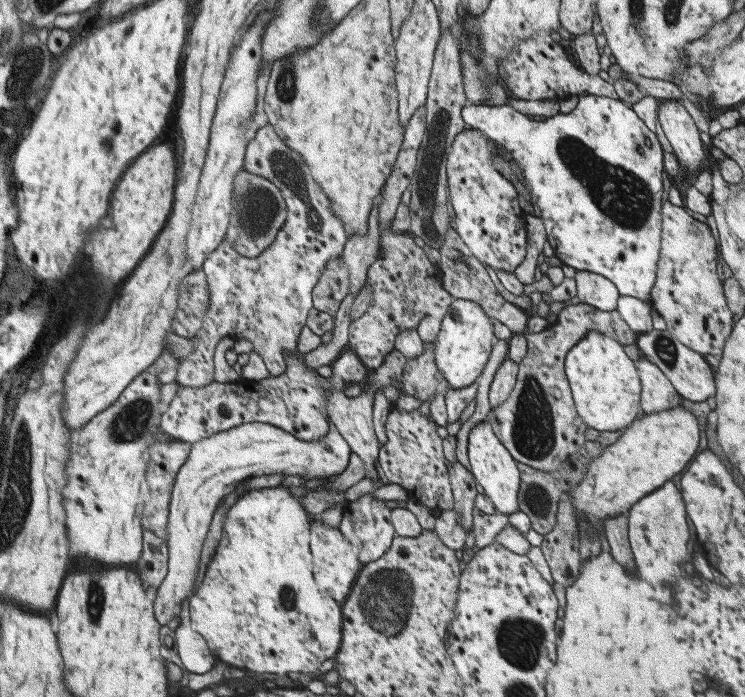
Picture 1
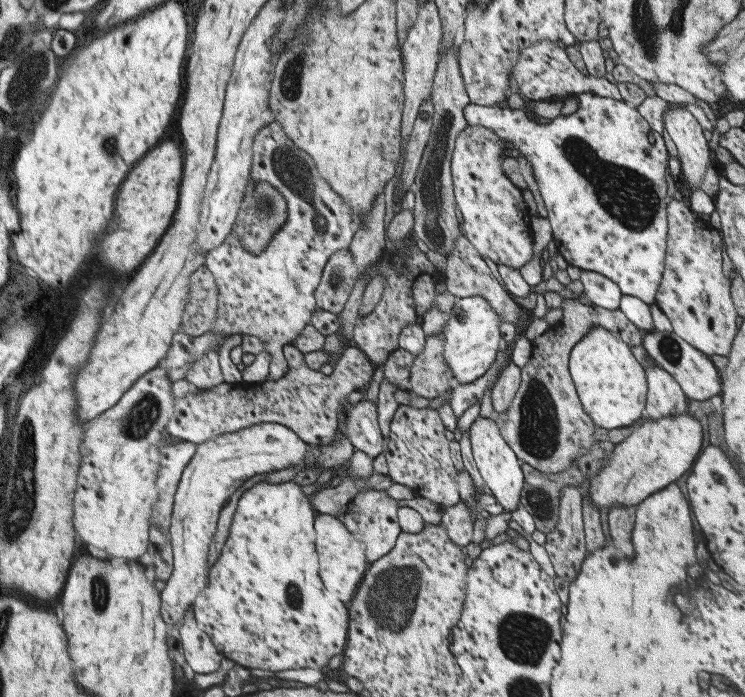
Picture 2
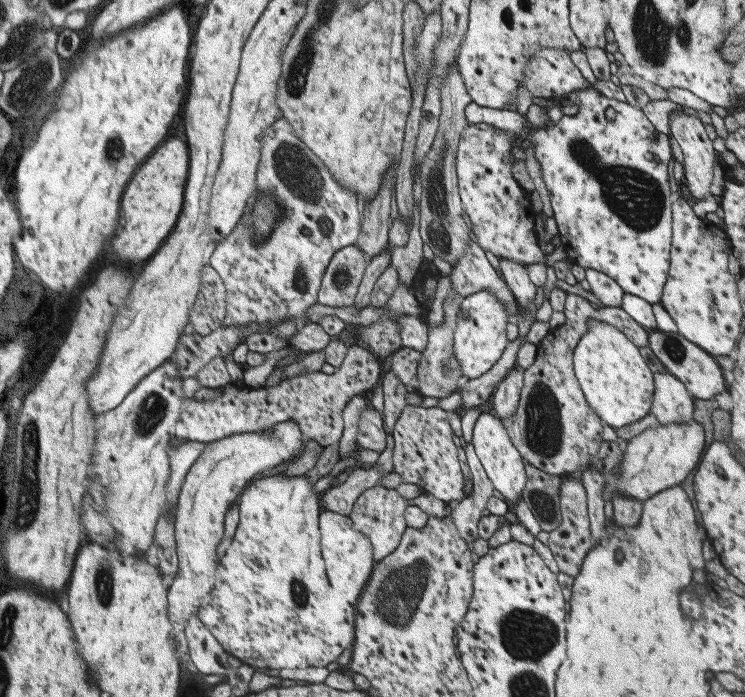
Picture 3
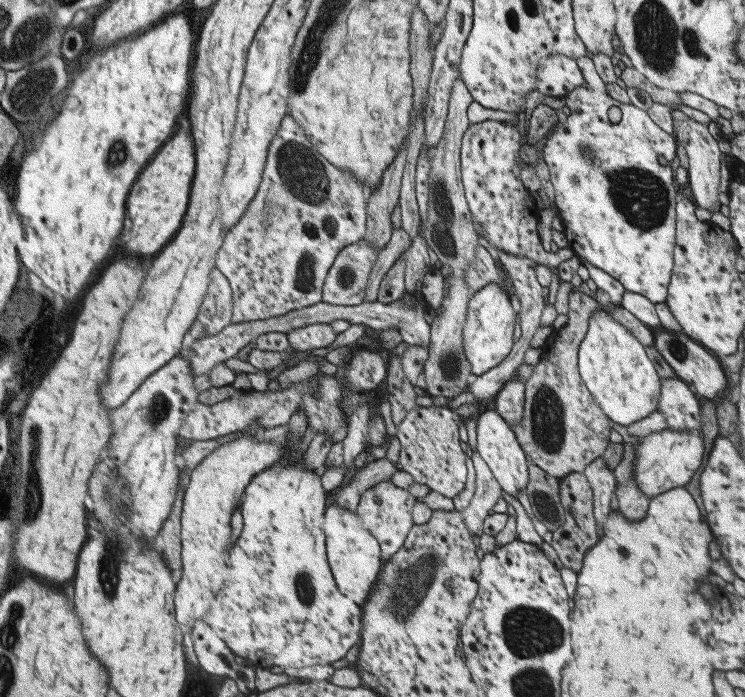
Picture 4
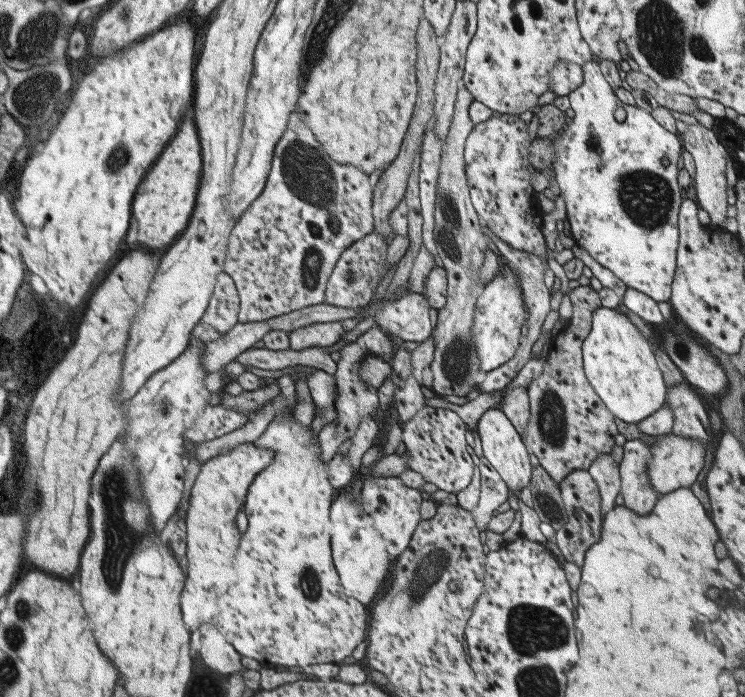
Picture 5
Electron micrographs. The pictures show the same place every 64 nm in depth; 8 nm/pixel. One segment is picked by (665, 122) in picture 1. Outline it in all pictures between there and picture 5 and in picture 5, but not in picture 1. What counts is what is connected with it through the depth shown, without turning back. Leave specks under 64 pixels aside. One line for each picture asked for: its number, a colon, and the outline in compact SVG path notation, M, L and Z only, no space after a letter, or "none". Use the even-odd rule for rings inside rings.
2: M671 104L663 112L663 126L677 148L677 158L681 162L681 176L685 176L689 188L699 188L703 172L709 166L709 152L711 152L701 134L703 130L681 104Z
3: M681 110L669 114L669 136L679 144L683 154L683 182L693 198L707 196L711 182L713 146L705 126L695 116Z
4: M681 120L681 122L675 122L677 126L673 126L673 136L675 140L685 148L685 154L687 154L687 162L689 162L689 168L687 168L687 184L689 184L689 190L691 190L691 198L697 206L705 206L709 208L709 212L717 210L721 204L717 202L717 184L719 184L719 162L723 158L723 154L719 152L717 148L717 140L713 140L707 132L707 126L695 122L695 120Z
5: M685 124L685 130L677 134L677 138L681 140L683 150L687 150L693 158L695 164L695 176L693 176L693 190L695 190L695 200L699 204L701 210L705 210L711 218L713 226L721 228L721 222L725 218L725 178L723 178L723 170L725 170L725 160L729 160L727 152L723 150L725 146L721 146L715 138L715 134L711 130L707 130L701 124Z

